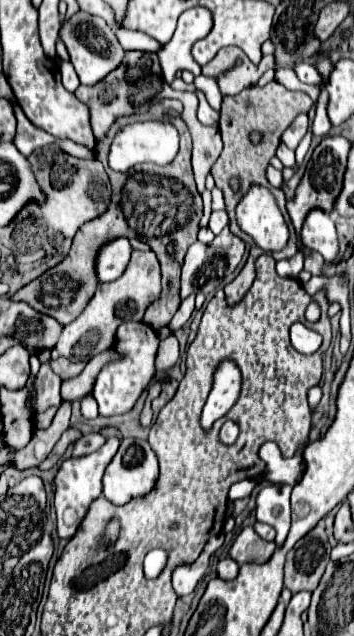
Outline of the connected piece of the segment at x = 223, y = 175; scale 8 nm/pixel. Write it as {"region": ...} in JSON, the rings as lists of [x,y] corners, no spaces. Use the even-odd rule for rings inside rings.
{"region":[[[275,80],[269,82],[265,88],[251,86],[251,88],[245,88],[237,96],[223,98],[223,110],[221,110],[221,120],[219,120],[219,132],[223,136],[223,152],[211,170],[213,170],[213,178],[217,182],[217,188],[221,188],[225,194],[229,214],[235,214],[235,206],[241,200],[241,194],[253,182],[269,188],[275,194],[279,208],[285,208],[285,192],[281,188],[275,188],[269,184],[269,180],[265,178],[265,170],[269,166],[269,160],[275,156],[275,150],[277,150],[283,130],[287,130],[289,124],[299,114],[307,114],[311,110],[311,106],[313,106],[313,100],[305,92],[291,92],[287,88],[281,88],[281,84]],[[251,130],[265,132],[265,138],[261,144],[255,146],[249,142]],[[231,178],[239,180],[239,184],[241,184],[239,192],[235,192],[231,188]]]}

